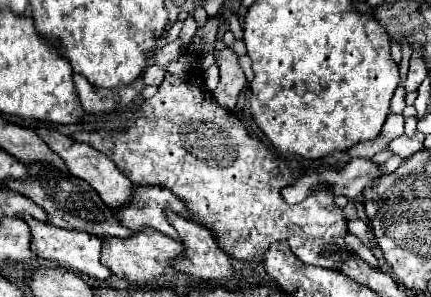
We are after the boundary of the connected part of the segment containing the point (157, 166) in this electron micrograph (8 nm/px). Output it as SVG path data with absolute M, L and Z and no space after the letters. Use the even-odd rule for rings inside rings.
M208 17L204 27L198 27L194 39L196 43L202 43L198 51L186 49L176 61L170 61L164 71L164 81L158 85L158 93L152 99L142 101L140 109L130 117L130 127L122 129L102 129L102 131L76 131L72 135L74 141L88 143L94 149L102 151L106 157L110 157L116 167L136 185L152 185L158 183L162 187L168 187L190 207L190 215L194 215L194 223L204 225L212 231L214 239L218 239L218 245L228 255L242 259L242 261L260 261L264 253L268 251L272 241L288 241L292 253L304 263L304 265L318 265L326 269L338 269L352 251L344 243L346 221L340 207L334 207L334 195L322 187L318 193L312 193L306 201L298 205L288 205L280 197L280 189L284 183L294 183L300 177L300 171L296 163L286 163L284 157L280 157L276 151L268 149L262 141L256 141L250 137L242 121L228 109L220 107L214 99L214 95L204 85L204 73L200 71L200 59L202 53L214 55L216 45L216 33L218 33L220 19Z

